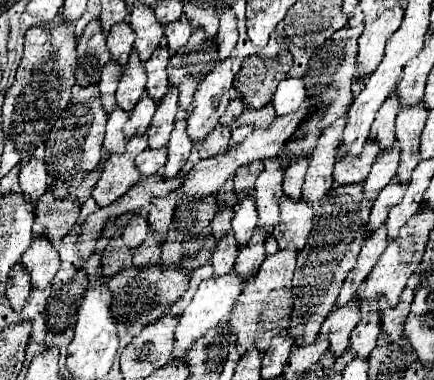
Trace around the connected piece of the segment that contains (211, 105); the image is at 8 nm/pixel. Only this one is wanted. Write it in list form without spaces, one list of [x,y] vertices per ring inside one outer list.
[[[226,58],[220,60],[216,68],[198,84],[194,92],[194,112],[188,118],[188,134],[194,144],[202,142],[224,114],[232,94],[232,80],[232,58]]]

